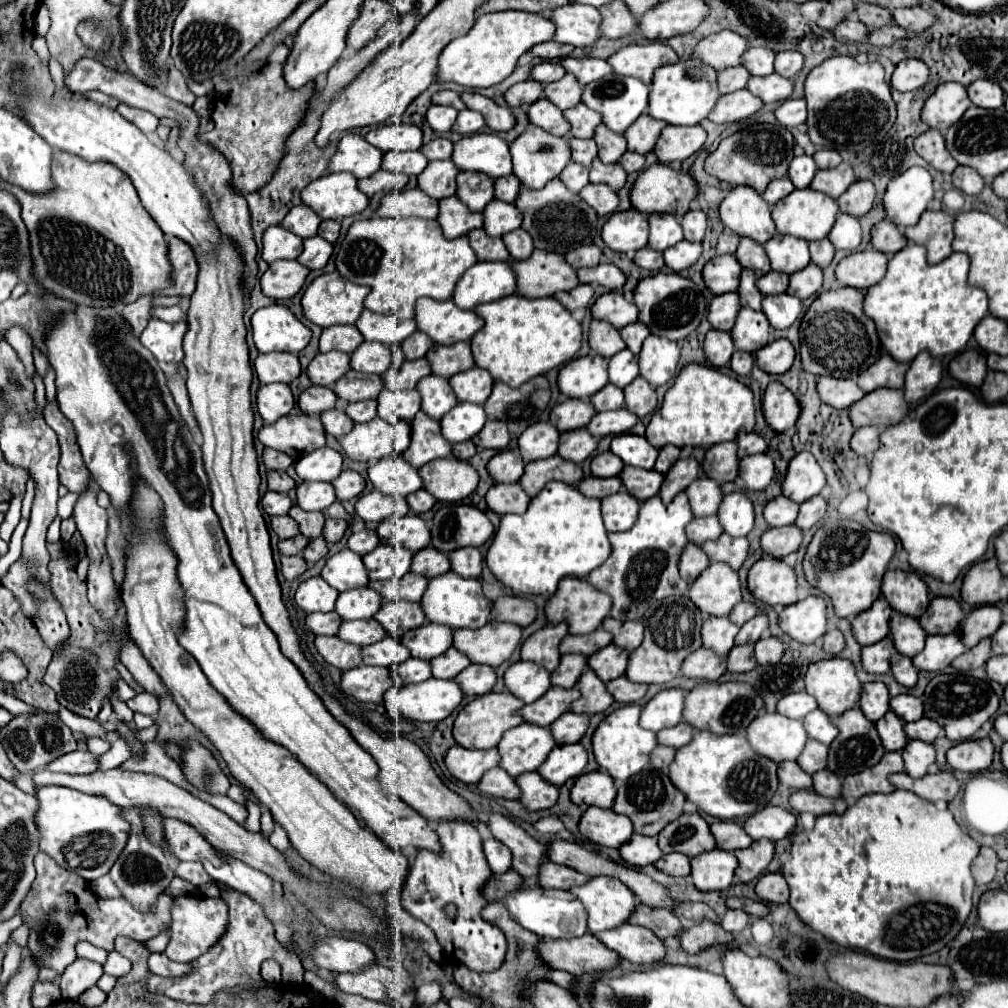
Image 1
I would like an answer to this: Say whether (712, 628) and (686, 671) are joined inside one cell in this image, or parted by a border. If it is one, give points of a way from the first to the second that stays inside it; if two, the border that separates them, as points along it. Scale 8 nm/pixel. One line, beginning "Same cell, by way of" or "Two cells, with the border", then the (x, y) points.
Two cells, with the border (702, 648), (710, 649), (717, 655), (720, 655), (721, 657), (726, 657)

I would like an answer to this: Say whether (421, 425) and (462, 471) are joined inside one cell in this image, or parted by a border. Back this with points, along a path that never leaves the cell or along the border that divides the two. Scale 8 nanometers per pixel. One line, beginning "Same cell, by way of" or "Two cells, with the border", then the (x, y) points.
Two cells, with the border (418, 470), (421, 467), (423, 467), (423, 465), (426, 465), (427, 463), (434, 461), (435, 459), (442, 459), (452, 456)

